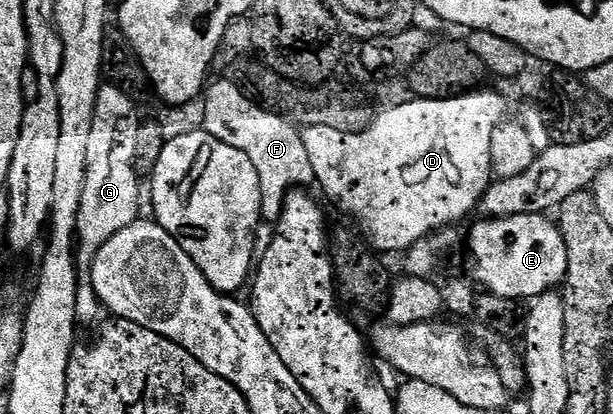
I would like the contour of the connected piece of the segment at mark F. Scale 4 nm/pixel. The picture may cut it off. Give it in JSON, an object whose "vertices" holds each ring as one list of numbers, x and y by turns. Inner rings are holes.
{"vertices":[[222,78,211,83,214,92,208,87,204,92,204,100,210,103,210,113,206,116,204,128,214,128,219,136,230,140,228,146,238,144,236,150,246,148,252,166,256,166,256,174,260,174,260,194,270,192,270,196,278,196,278,204,285,206,286,197,295,190,305,189,305,184,315,183,312,162,308,158,308,150,304,150,301,131,271,112,265,112,259,104,247,98,229,79],[270,184,278,184,278,188,270,188]]}

